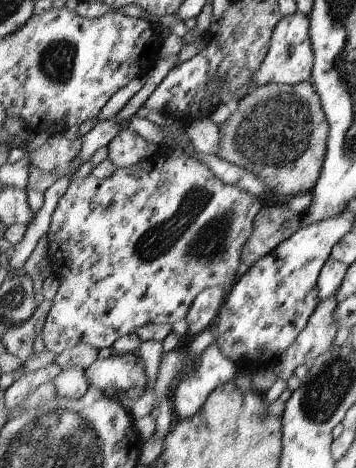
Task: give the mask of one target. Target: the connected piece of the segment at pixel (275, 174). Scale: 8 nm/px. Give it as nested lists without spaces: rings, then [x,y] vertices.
[[[311,79],[295,86],[270,83],[255,87],[238,101],[229,118],[217,127],[220,133],[217,157],[241,166],[265,181],[266,191],[273,193],[273,197],[278,199],[277,203],[286,203],[297,194],[311,193],[317,185],[326,161],[330,122],[326,111],[323,111],[322,98]]]

